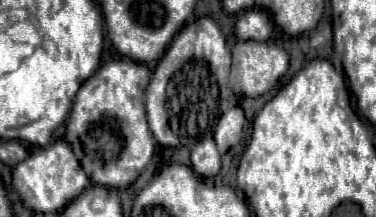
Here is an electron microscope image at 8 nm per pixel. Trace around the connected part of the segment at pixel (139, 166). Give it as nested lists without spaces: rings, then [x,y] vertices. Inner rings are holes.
[[[117,59],[105,63],[77,91],[73,109],[67,119],[65,139],[93,183],[125,189],[151,161],[155,139],[145,117],[147,83],[149,69],[143,63]]]

